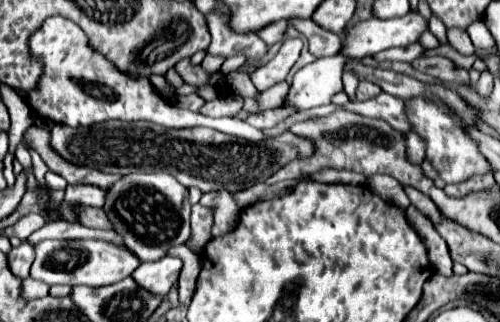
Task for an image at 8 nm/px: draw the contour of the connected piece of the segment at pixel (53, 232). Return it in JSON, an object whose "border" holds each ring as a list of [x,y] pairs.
{"border":[[[67,221],[45,223],[42,228],[32,233],[27,240],[32,245],[36,245],[46,239],[101,239],[128,249],[124,243],[123,237],[113,231],[89,228],[79,223],[69,223]]]}

